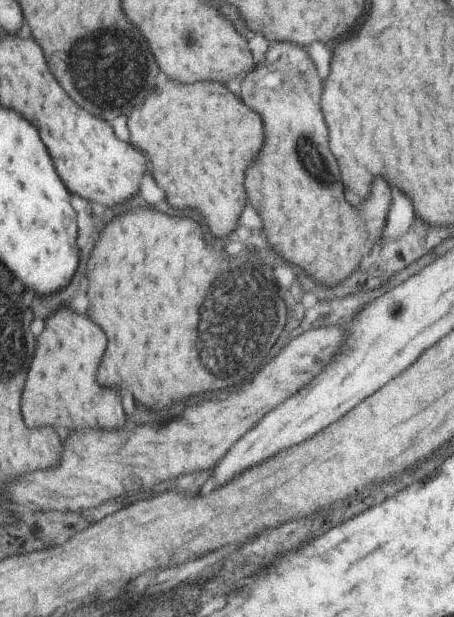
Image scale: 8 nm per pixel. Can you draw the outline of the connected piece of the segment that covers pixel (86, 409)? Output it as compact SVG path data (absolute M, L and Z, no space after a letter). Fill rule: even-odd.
M64 308L54 318L48 320L46 332L40 338L38 358L34 360L34 370L30 372L30 382L26 388L26 402L24 414L30 428L40 426L66 426L66 434L86 430L86 426L102 428L102 430L120 430L126 424L120 398L114 394L106 394L106 388L98 382L98 370L106 356L108 338L102 326L94 324L92 320L72 314L72 310ZM70 324L80 324L82 328L74 328ZM50 342L50 346L46 344ZM40 354L50 358L50 366L40 362ZM44 368L46 368L46 390L50 394L44 396ZM46 398L54 403L54 410L46 410Z

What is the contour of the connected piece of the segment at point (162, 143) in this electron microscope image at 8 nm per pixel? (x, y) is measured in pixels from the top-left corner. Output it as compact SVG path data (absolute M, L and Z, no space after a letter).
M166 82L162 84L160 92L156 90L146 100L146 106L134 110L134 118L130 118L130 142L150 158L154 180L166 192L170 206L180 210L194 208L202 212L202 218L206 220L212 236L226 238L236 228L236 222L246 204L244 172L248 166L254 165L254 158L264 146L264 128L260 116L220 84L200 82L192 86L180 86Z

